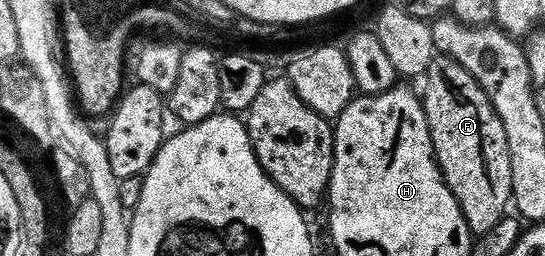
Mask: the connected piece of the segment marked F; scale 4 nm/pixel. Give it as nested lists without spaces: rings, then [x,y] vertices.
[[[435,58],[428,66],[424,83],[420,99],[428,118],[438,169],[452,190],[471,233],[475,237],[488,234],[488,230],[511,211],[514,199],[512,158],[508,154],[504,122],[500,122],[488,94],[484,94],[476,78],[454,60]]]

